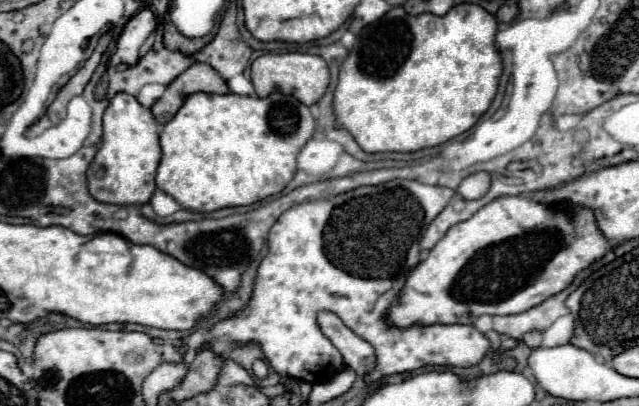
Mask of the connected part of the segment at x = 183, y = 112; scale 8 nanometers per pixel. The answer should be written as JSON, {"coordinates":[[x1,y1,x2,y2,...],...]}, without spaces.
{"coordinates":[[272,92,268,98,190,94,160,134,162,160,156,186,194,212,256,204,280,194,294,178,296,158,312,138,314,126,310,110,282,92]]}

